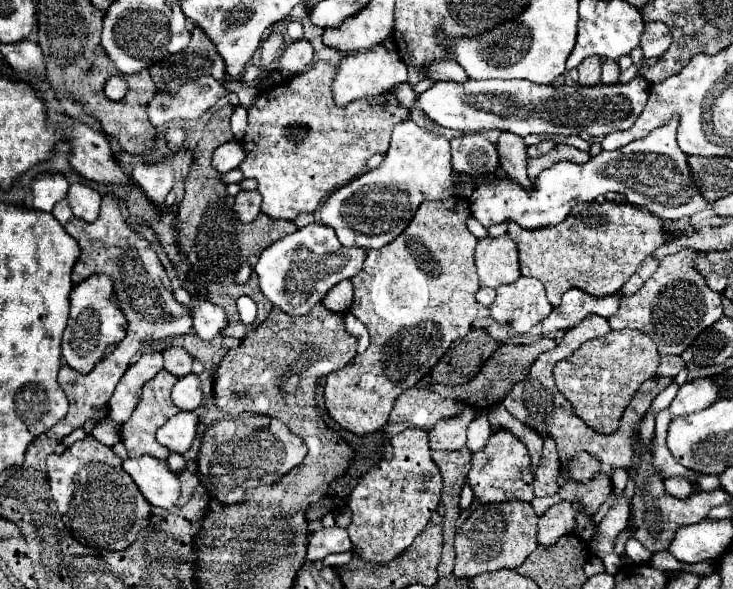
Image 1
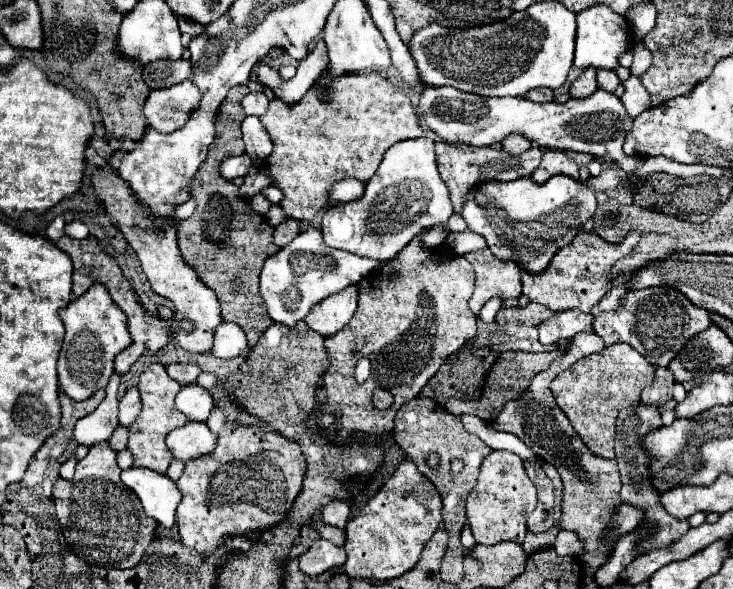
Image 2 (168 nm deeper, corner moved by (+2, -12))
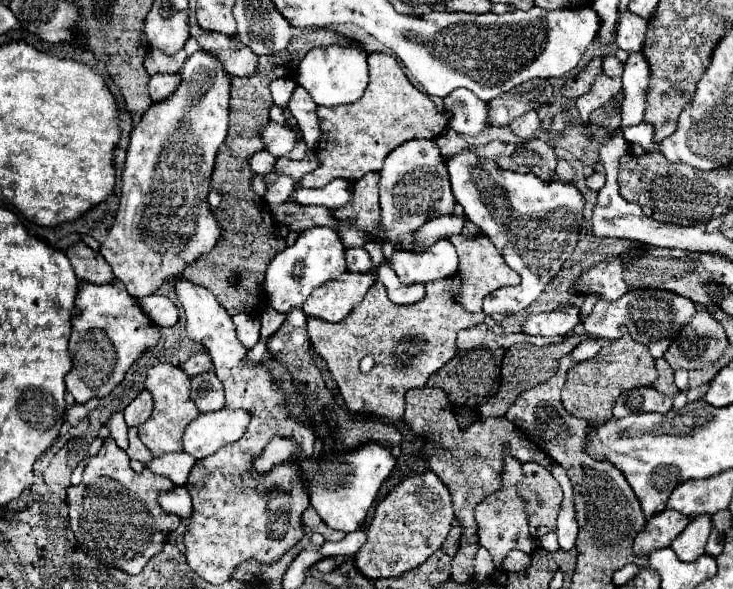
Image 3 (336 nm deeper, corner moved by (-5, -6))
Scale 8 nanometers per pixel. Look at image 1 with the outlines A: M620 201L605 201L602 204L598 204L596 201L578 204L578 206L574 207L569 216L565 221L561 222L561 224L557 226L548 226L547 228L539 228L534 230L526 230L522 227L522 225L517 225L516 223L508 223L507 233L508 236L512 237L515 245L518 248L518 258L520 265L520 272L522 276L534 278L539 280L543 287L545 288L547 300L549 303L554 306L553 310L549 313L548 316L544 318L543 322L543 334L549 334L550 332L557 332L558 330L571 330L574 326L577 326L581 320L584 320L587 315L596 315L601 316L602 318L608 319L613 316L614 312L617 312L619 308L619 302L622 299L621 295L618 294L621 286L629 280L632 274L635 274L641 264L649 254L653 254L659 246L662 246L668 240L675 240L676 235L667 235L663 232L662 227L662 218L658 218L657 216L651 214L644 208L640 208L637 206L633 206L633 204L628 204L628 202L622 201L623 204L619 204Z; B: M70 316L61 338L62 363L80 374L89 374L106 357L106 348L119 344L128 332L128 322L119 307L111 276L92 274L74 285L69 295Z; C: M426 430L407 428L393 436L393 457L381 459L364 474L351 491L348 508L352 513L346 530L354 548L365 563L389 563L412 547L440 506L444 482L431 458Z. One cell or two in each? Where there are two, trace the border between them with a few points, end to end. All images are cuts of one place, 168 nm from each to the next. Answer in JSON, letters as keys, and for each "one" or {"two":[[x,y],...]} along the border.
{"A":{"two":[[617,293],[594,296],[577,287],[571,287],[554,307]]},"B":"one","C":"one"}

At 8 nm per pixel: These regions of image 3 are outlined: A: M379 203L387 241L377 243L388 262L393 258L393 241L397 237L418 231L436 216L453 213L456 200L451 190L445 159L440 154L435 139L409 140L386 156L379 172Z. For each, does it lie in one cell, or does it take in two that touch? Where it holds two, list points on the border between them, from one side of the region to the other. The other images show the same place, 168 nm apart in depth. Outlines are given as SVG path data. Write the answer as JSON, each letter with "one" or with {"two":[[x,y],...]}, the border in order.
{"A":"one"}

